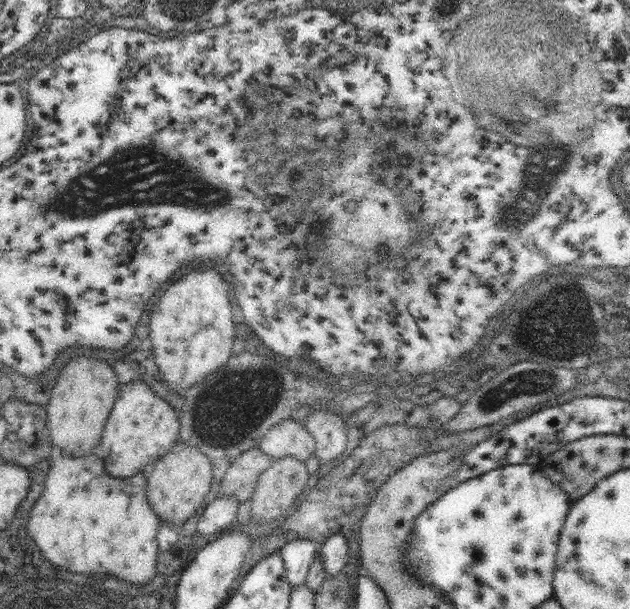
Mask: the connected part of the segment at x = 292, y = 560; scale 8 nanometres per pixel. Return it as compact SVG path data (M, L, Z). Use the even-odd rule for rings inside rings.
M293 540L281 548L279 554L283 560L285 578L291 586L291 590L305 584L307 572L311 568L313 560L317 558L317 550L319 550L319 544L311 542L311 540Z

